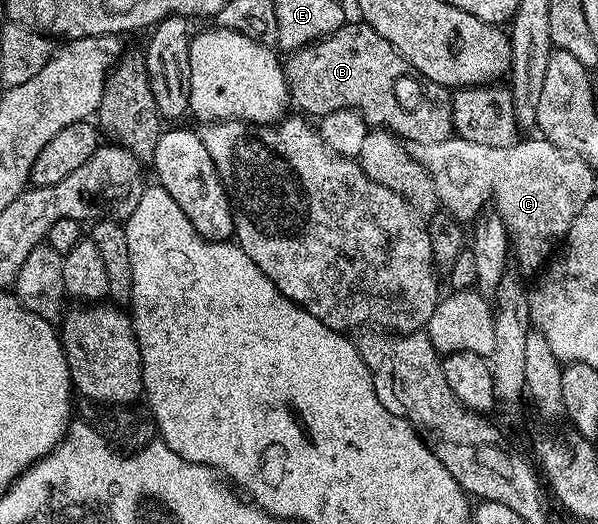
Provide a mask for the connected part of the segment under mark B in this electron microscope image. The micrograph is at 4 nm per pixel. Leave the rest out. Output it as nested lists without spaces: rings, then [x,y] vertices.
[[[364,21],[356,22],[346,22],[334,35],[326,35],[298,51],[288,52],[283,66],[292,106],[302,107],[297,109],[309,117],[320,117],[344,107],[352,108],[362,115],[370,128],[391,131],[398,139],[410,144],[438,143],[450,138],[454,134],[450,88],[423,77],[397,52],[391,41],[379,37],[379,33],[375,33],[375,29],[368,27]]]

